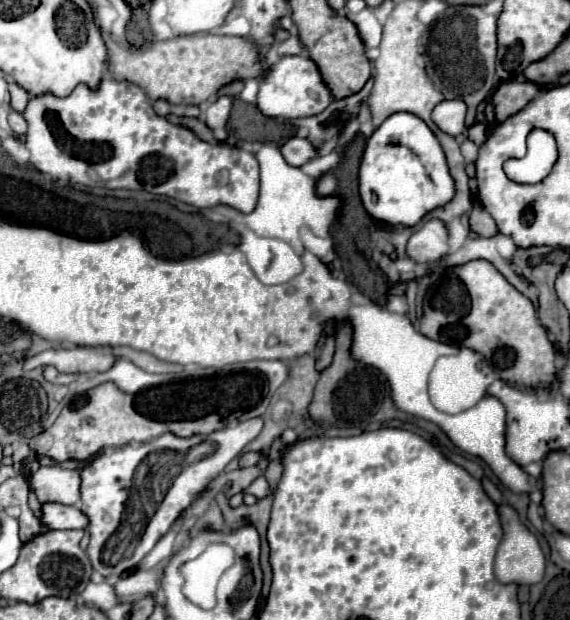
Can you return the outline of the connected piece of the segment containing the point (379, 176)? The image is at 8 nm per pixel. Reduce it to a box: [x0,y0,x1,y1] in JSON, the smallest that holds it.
[359,112,455,226]

